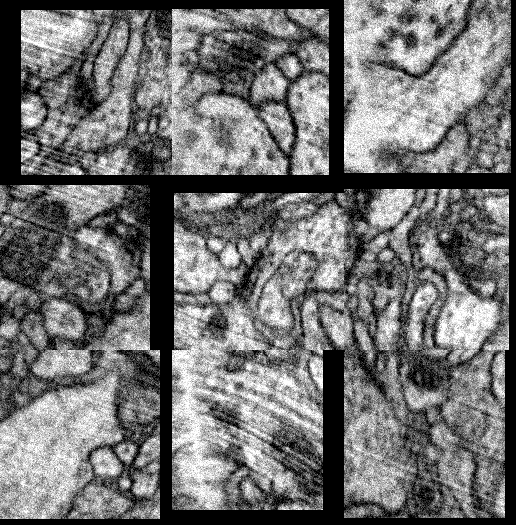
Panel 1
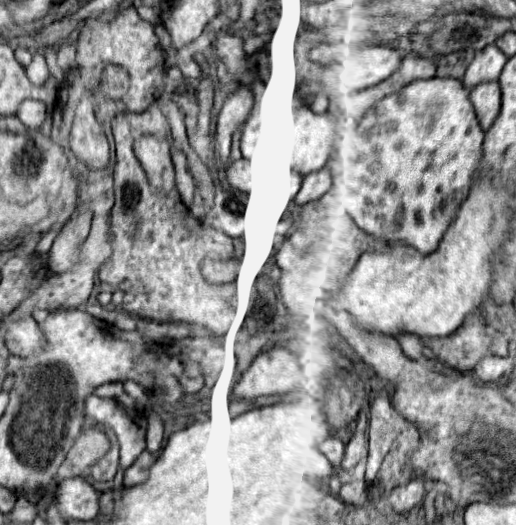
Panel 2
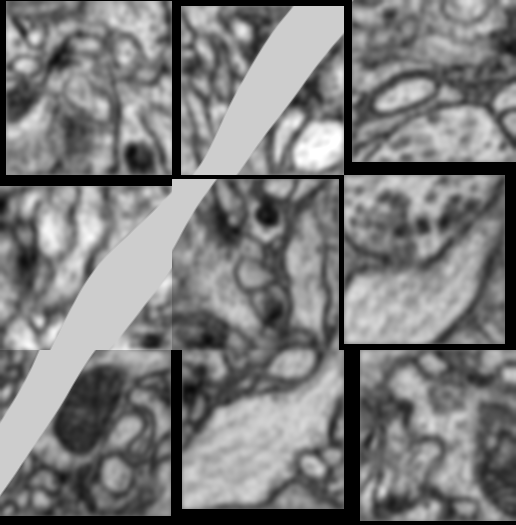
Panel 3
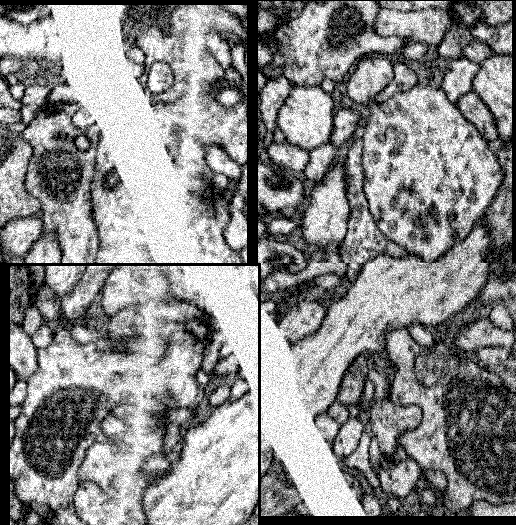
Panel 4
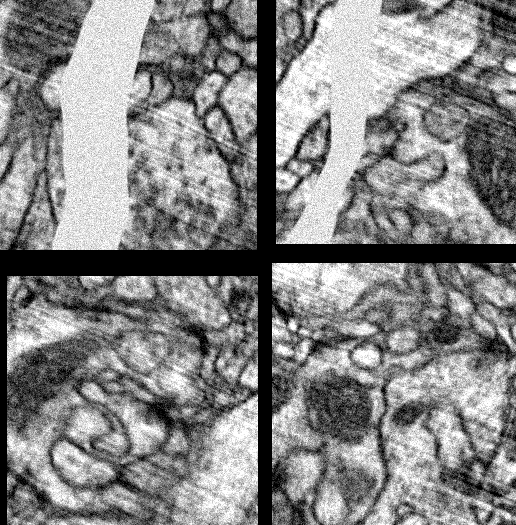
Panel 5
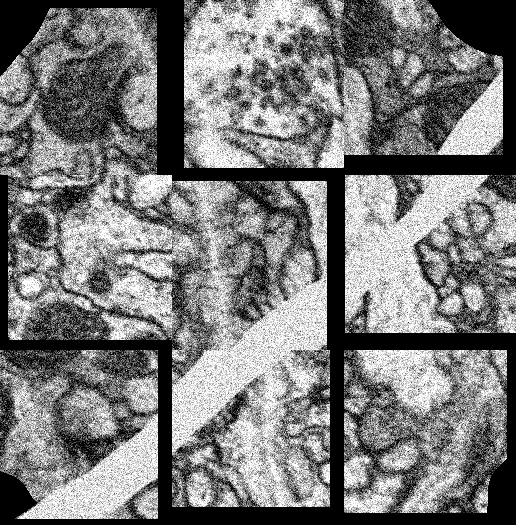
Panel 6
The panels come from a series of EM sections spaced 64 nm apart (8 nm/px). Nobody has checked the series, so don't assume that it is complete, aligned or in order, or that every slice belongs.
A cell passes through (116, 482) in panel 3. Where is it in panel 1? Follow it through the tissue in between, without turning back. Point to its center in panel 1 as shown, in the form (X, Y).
(64, 319)

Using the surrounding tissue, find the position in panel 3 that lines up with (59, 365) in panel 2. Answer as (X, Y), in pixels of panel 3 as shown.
(104, 372)

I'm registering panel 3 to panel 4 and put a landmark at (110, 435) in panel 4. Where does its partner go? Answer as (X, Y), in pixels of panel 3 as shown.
(136, 404)

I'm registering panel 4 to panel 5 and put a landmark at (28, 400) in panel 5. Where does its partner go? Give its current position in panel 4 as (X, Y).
(55, 441)

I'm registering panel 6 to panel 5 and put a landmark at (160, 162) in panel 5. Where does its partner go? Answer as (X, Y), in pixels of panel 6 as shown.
(237, 56)

